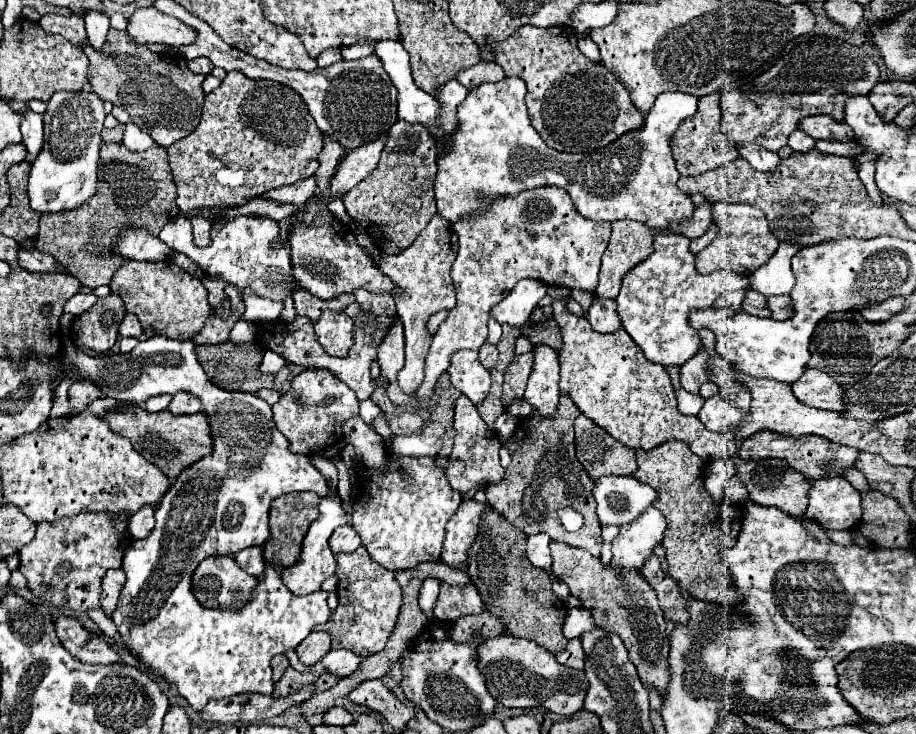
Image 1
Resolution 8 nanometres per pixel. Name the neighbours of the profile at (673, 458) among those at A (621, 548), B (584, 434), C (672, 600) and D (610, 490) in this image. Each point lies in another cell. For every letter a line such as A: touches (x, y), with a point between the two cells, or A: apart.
A: touches (665, 519)
B: touches (636, 462)
C: touches (677, 583)
D: touches (650, 486)

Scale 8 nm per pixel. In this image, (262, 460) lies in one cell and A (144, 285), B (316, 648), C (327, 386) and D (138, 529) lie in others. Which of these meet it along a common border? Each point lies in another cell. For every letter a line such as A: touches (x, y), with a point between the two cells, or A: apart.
A: touches (172, 337)
B: touches (303, 638)
C: touches (284, 435)
D: touches (152, 527)

